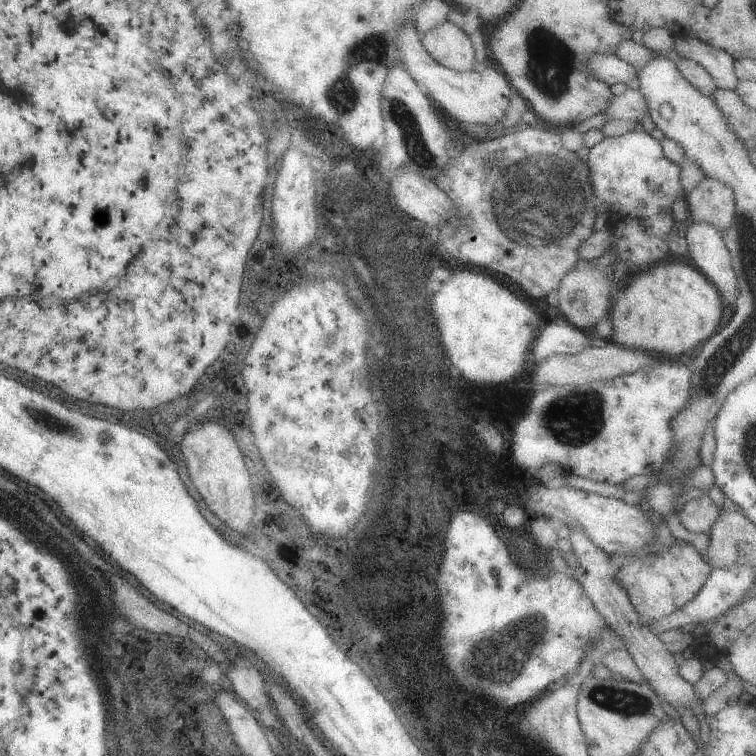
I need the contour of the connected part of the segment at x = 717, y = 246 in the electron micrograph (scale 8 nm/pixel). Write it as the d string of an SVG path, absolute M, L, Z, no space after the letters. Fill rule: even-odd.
M693 222L685 239L696 267L716 286L724 304L733 308L740 294L738 278L732 270L732 257L718 228L706 222Z

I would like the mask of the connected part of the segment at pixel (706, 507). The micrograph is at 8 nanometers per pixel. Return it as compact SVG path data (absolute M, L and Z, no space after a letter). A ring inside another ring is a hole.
M702 495L688 500L677 512L686 530L708 533L723 511L718 504L714 504L710 495Z

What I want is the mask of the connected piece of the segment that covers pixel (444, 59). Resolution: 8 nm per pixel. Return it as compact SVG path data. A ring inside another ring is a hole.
M451 21L428 30L421 36L421 41L424 50L438 64L457 71L474 69L476 58L474 58L473 41Z

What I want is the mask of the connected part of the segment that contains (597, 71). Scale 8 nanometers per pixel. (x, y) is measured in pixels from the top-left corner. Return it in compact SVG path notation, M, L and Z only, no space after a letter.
M590 54L586 60L586 70L596 78L606 82L608 86L624 82L630 82L636 78L637 70L634 66L626 64L615 54Z

